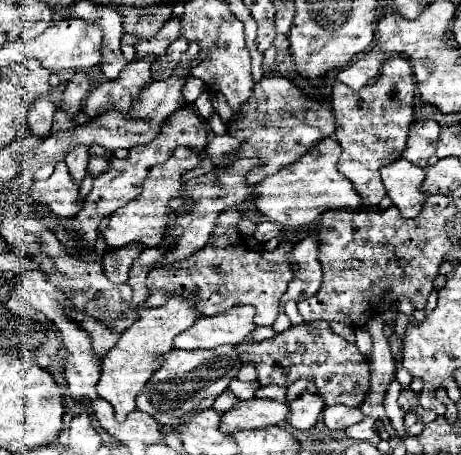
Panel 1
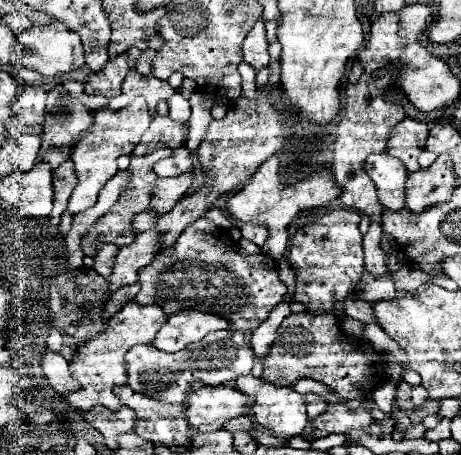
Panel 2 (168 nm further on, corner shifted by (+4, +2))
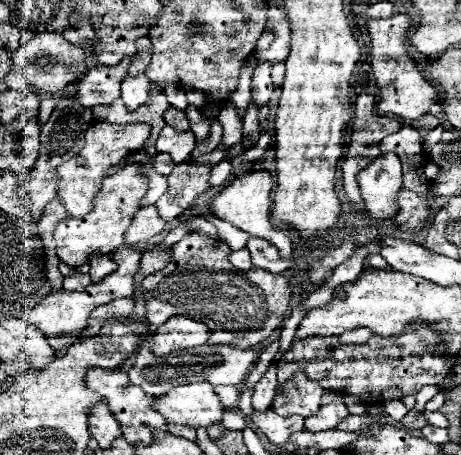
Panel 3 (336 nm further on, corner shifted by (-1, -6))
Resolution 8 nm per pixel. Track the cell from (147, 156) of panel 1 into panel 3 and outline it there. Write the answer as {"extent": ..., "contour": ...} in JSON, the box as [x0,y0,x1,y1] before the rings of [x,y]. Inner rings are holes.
{"extent":[64,272,92,290],"contour":[[[74,272],[72,276],[68,276],[66,280],[64,280],[64,290],[84,290],[84,288],[88,288],[88,284],[90,284],[92,280],[90,280],[90,276],[88,274],[80,274],[80,272]]]}

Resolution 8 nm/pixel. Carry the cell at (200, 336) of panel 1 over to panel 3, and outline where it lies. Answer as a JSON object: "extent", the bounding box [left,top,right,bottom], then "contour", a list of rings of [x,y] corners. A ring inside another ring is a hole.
{"extent":[152,316,210,356],"contour":[[[172,316],[154,332],[152,352],[156,356],[164,356],[180,348],[202,346],[208,342],[210,334],[210,328],[202,322],[196,322],[186,316]]]}

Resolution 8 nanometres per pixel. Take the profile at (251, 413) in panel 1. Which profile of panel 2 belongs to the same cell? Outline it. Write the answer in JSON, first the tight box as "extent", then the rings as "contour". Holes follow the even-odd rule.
{"extent":[183,382,247,432],"contour":[[[191,382],[183,402],[183,416],[201,432],[215,432],[227,420],[247,414],[247,396],[229,386]]]}

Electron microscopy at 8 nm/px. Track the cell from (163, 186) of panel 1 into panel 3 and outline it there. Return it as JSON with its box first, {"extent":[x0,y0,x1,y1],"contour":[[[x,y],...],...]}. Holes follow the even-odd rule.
{"extent":[54,162,150,268],"contour":[[[128,162],[120,166],[116,174],[106,176],[98,196],[94,198],[94,210],[86,218],[68,218],[58,224],[54,232],[54,240],[56,240],[56,254],[60,256],[60,260],[76,268],[88,262],[88,258],[96,252],[108,254],[108,252],[114,252],[118,246],[122,246],[126,230],[130,228],[134,216],[142,208],[140,200],[148,192],[148,182],[150,180],[142,172],[142,164],[138,162],[132,162],[132,164]]]}

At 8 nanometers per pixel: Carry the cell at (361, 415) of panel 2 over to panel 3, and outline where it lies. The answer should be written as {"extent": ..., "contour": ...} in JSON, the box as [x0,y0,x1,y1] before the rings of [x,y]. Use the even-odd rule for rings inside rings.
{"extent":[306,392,348,432],"contour":[[[324,392],[320,412],[316,416],[306,418],[306,430],[318,432],[318,430],[332,430],[340,420],[348,418],[348,408],[342,400],[340,392]]]}

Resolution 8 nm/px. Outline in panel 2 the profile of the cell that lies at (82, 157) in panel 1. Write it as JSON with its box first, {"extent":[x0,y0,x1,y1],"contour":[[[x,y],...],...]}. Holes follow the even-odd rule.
{"extent":[51,160,75,226],"contour":[[[67,160],[53,172],[53,212],[51,212],[53,226],[59,226],[61,214],[67,210],[67,200],[73,188],[75,188],[75,172],[71,168],[71,160]]]}

